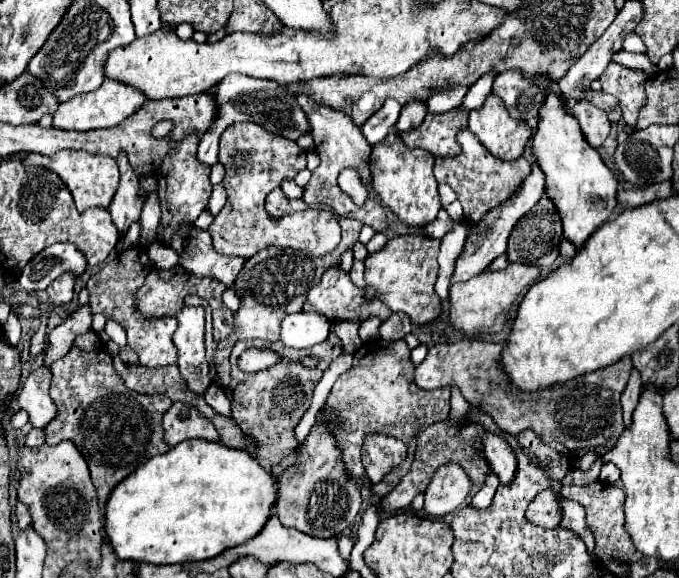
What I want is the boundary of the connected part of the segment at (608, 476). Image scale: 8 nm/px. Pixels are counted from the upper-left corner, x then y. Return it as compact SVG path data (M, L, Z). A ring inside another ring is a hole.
M607 462L602 465L602 471L600 471L600 481L604 483L614 483L620 479L620 470L616 465L612 465L612 462Z

